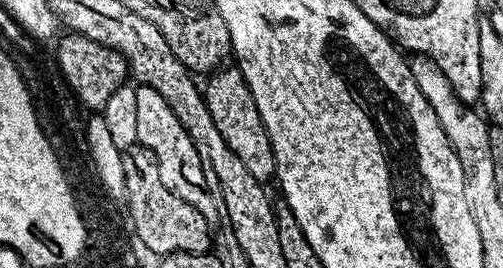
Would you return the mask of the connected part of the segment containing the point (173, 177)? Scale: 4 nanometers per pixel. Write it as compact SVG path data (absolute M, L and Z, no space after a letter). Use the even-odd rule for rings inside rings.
M143 86L136 88L135 97L138 113L138 144L148 149L156 159L162 183L174 194L181 205L191 211L200 211L209 222L215 221L218 209L210 190L206 186L206 178L202 174L202 162L198 158L198 150L194 150L194 142L190 142L190 134L186 130L164 98L153 88Z

